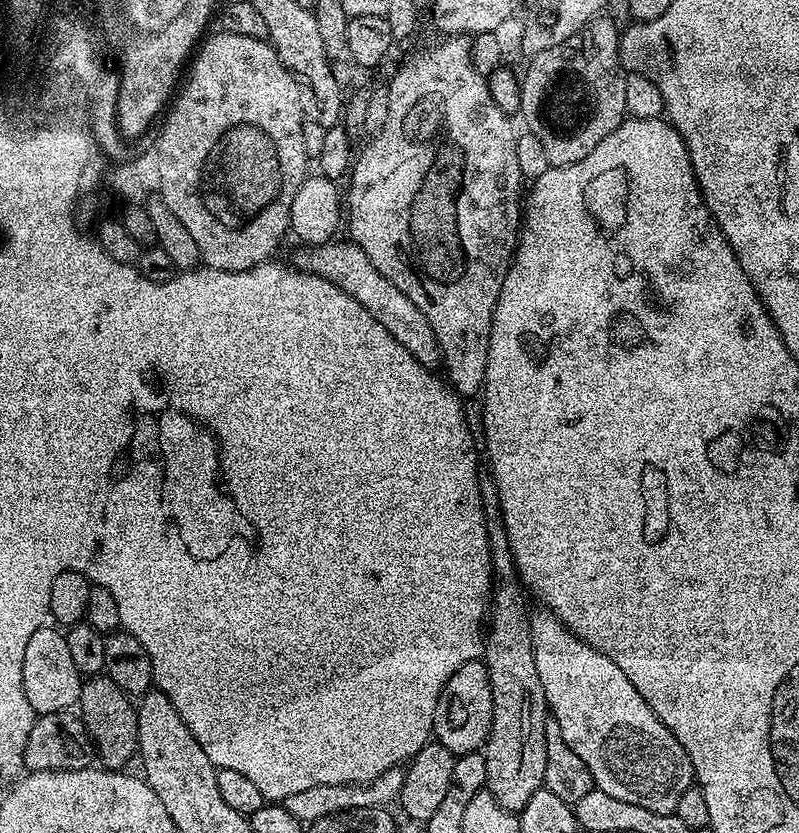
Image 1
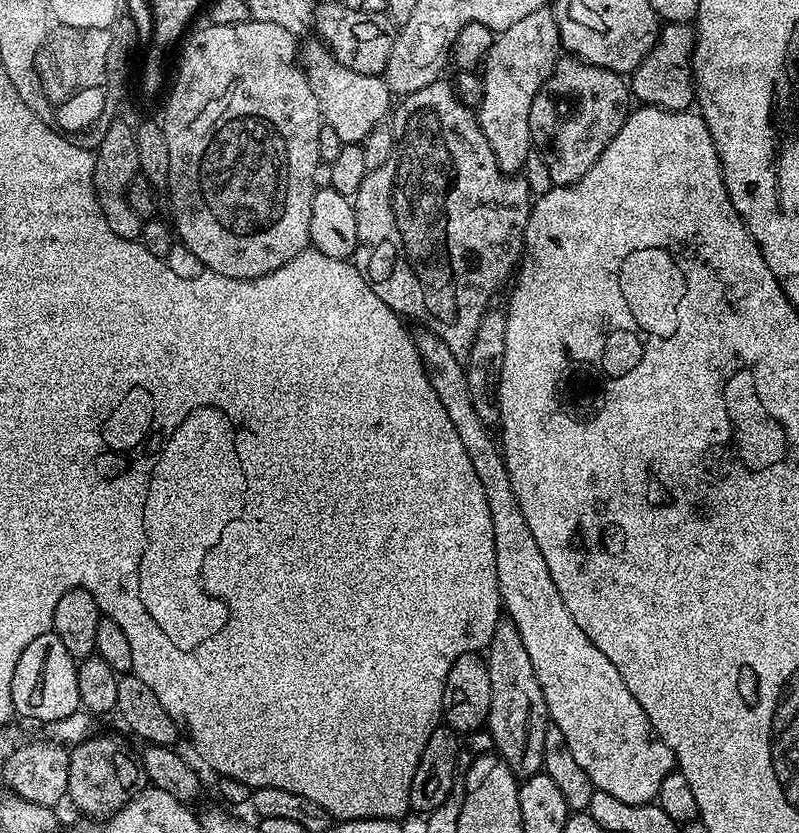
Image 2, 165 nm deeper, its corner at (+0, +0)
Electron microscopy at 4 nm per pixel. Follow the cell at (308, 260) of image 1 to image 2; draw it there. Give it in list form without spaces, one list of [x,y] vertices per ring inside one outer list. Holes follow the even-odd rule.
[[[427,330],[417,331],[414,339],[430,386],[434,386],[438,402],[442,402],[446,414],[450,414],[450,422],[454,422],[454,430],[458,430],[458,438],[462,438],[462,446],[466,446],[466,454],[470,454],[470,462],[474,462],[474,474],[478,474],[478,482],[482,482],[486,506],[490,506],[490,522],[494,526],[494,562],[498,570],[500,603],[507,619],[512,621],[518,634],[522,634],[522,646],[526,646],[526,654],[530,654],[530,666],[534,666],[542,698],[546,698],[549,721],[562,730],[562,738],[566,738],[566,746],[570,746],[574,762],[582,766],[595,791],[614,794],[614,798],[621,802],[653,803],[662,786],[662,778],[676,768],[670,746],[656,737],[650,718],[646,718],[646,710],[642,710],[642,706],[638,706],[638,698],[626,690],[626,682],[622,682],[622,674],[614,670],[614,662],[610,662],[610,658],[606,658],[606,654],[602,654],[602,650],[586,638],[582,626],[578,626],[570,610],[566,610],[566,602],[562,602],[562,594],[558,594],[558,586],[554,578],[550,578],[550,566],[546,566],[546,558],[542,558],[542,550],[538,550],[534,533],[530,526],[526,526],[526,518],[522,518],[522,506],[518,506],[518,498],[514,498],[514,486],[510,486],[510,474],[504,465],[504,453],[497,437],[478,418],[470,402],[467,374],[461,357],[454,355],[442,338]]]

